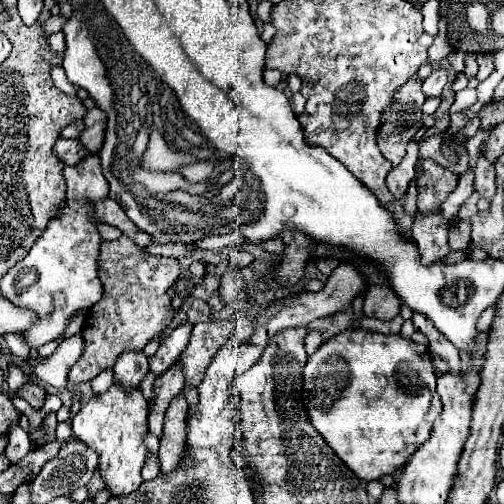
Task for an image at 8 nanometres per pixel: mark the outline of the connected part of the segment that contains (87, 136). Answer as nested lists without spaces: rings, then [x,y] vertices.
[[[97,106],[87,110],[81,142],[85,142],[85,146],[89,146],[91,154],[99,154],[103,140],[105,140],[105,126],[107,126],[107,114],[103,110],[99,110]]]

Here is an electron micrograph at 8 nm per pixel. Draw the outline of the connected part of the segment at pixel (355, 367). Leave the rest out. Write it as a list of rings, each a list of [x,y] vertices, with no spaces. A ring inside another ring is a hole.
[[[359,328],[339,332],[323,342],[313,356],[309,356],[303,380],[303,398],[313,426],[319,434],[323,434],[333,452],[337,452],[337,456],[367,482],[397,472],[399,466],[405,464],[409,456],[431,436],[433,422],[443,410],[435,390],[435,370],[429,350],[401,334],[387,336]]]

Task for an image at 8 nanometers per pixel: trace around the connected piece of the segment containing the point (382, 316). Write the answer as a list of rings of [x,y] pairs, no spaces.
[[[370,286],[363,303],[365,316],[379,320],[393,320],[401,310],[401,300],[389,290],[389,286]]]

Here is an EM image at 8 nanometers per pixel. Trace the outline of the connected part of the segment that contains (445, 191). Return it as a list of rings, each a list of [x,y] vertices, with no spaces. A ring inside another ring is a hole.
[[[425,160],[423,176],[419,176],[415,180],[415,184],[417,184],[417,192],[419,192],[417,208],[421,212],[433,212],[455,190],[457,176],[451,170],[435,164],[433,160]]]

